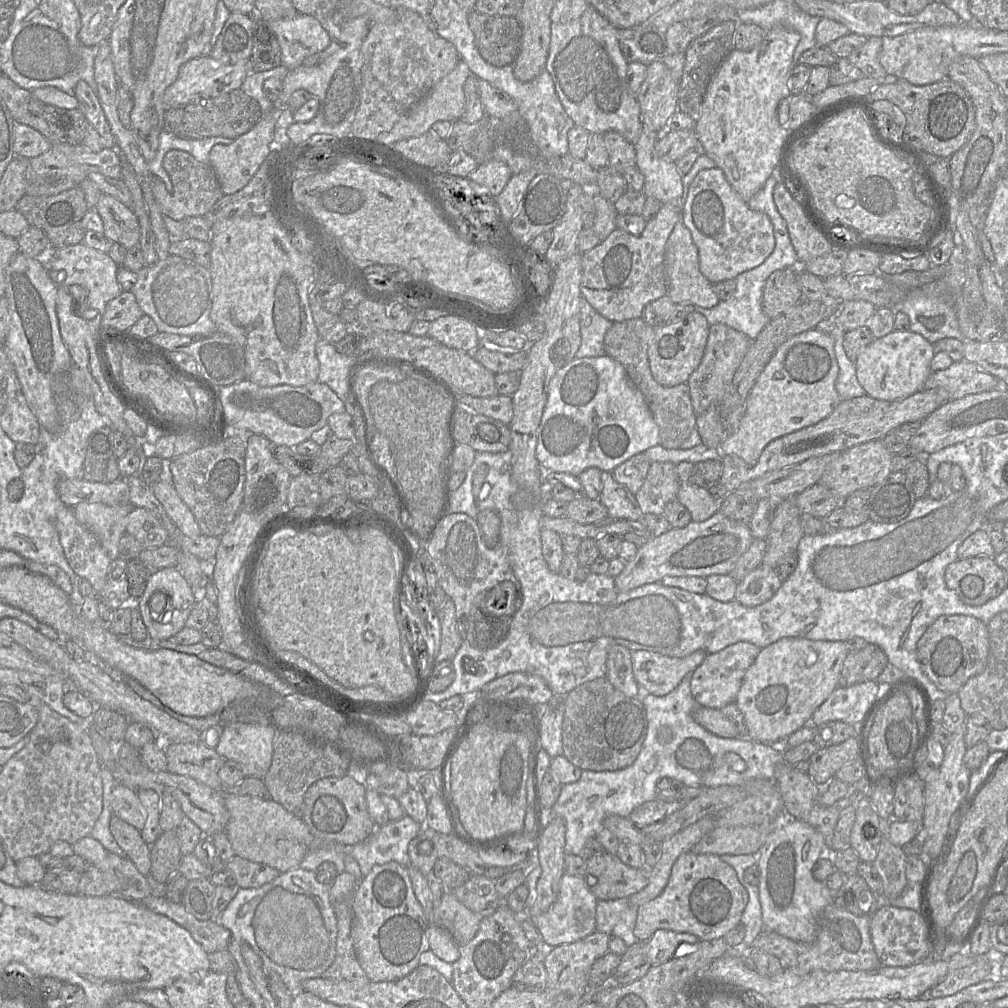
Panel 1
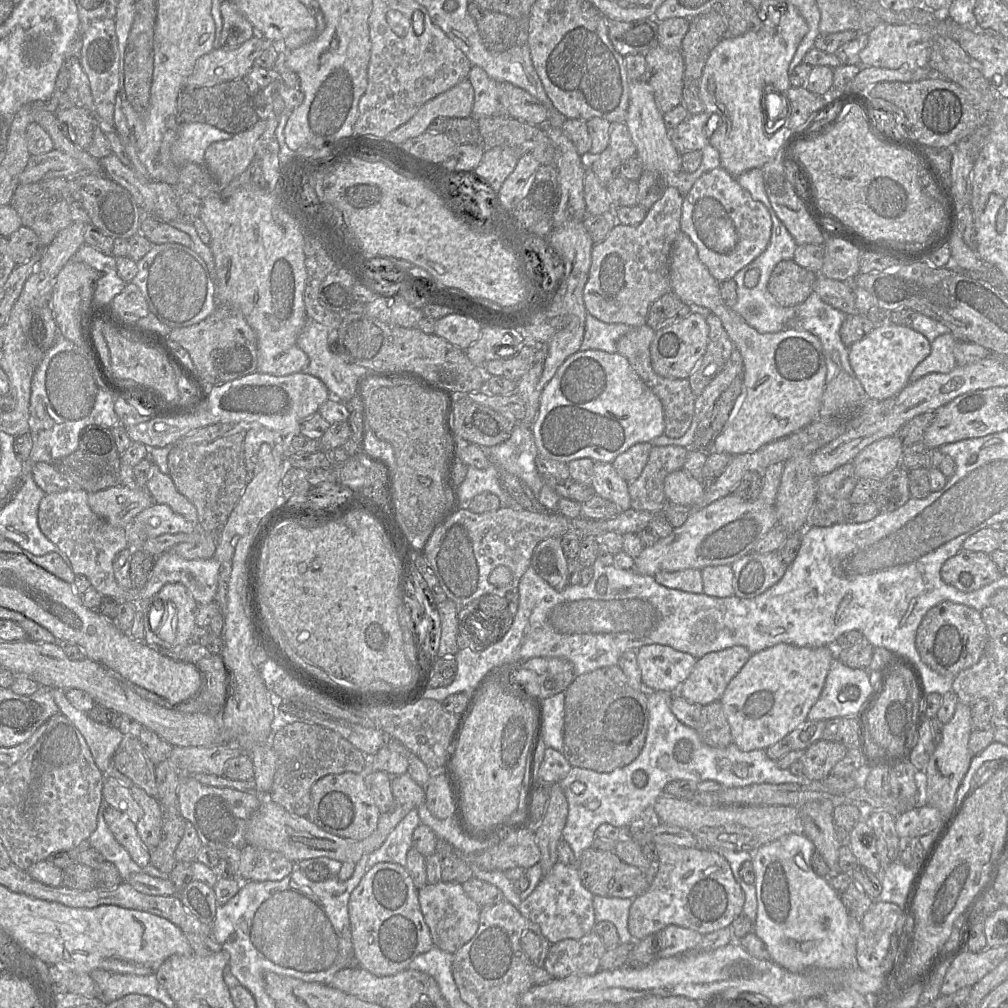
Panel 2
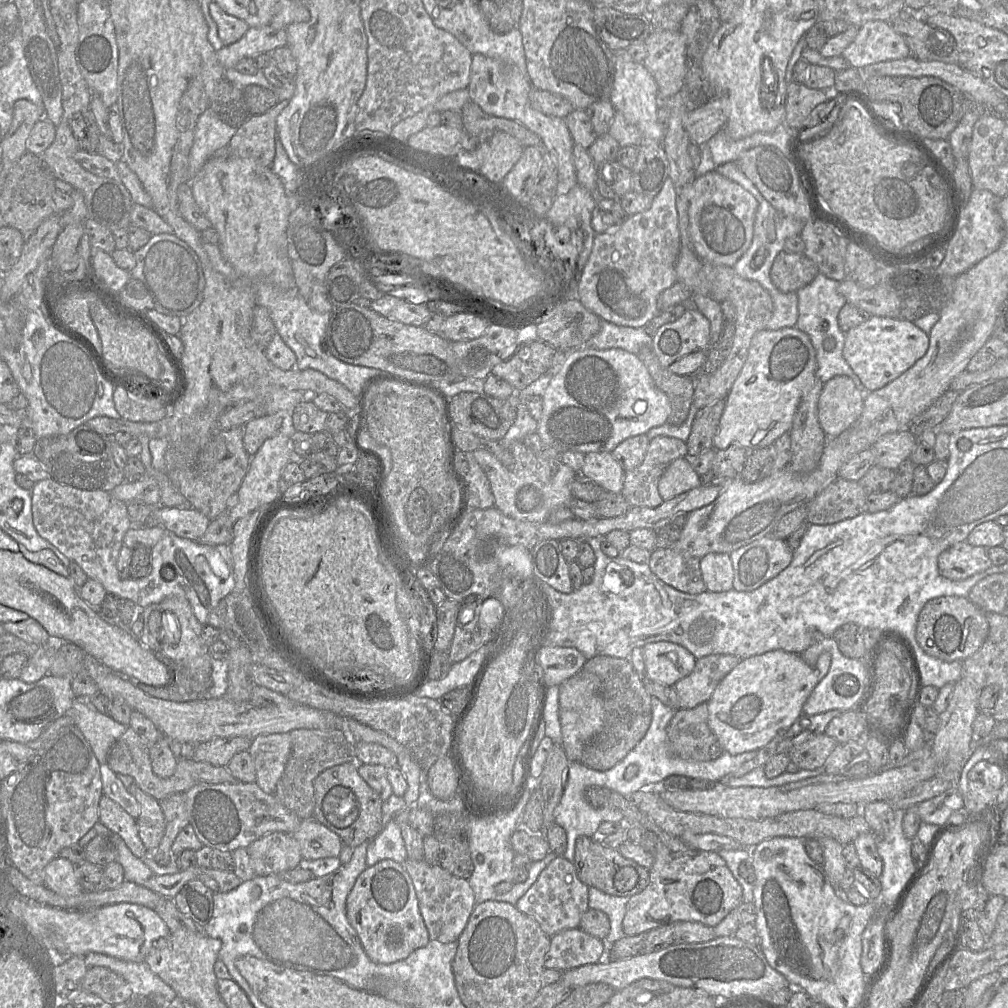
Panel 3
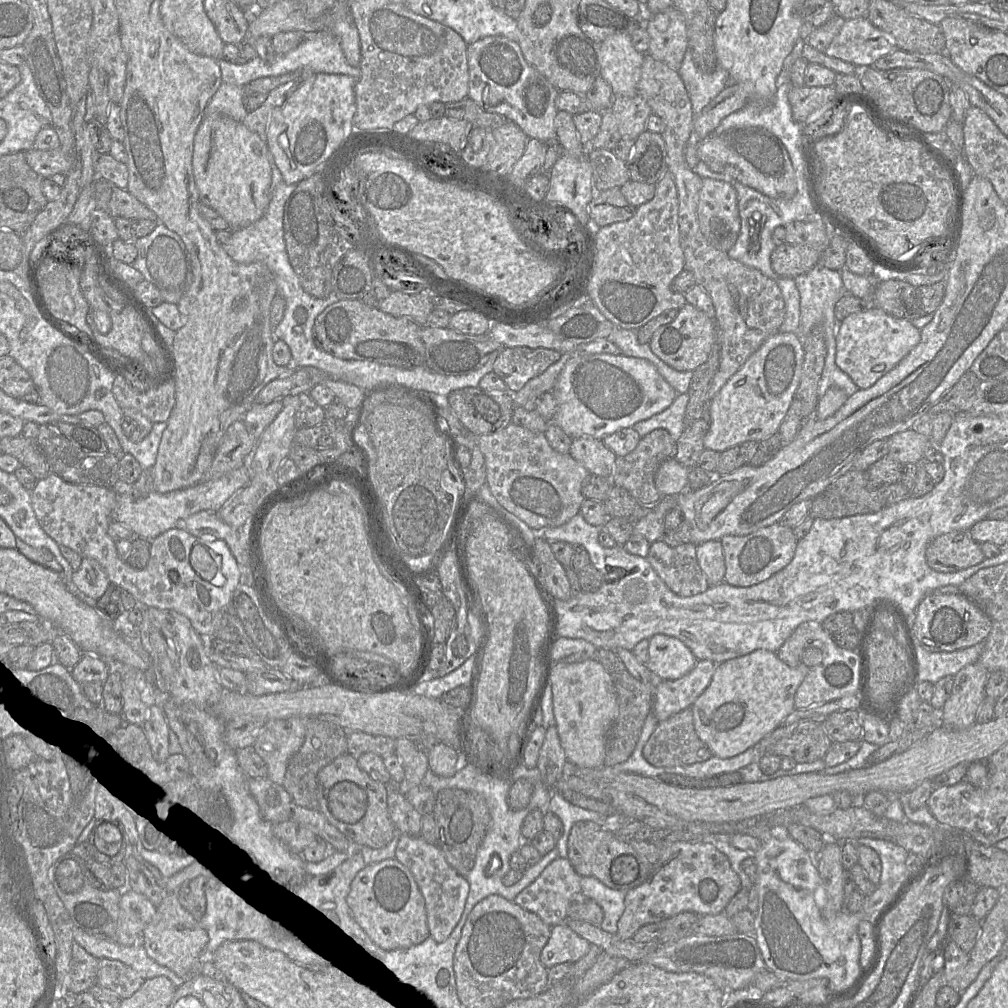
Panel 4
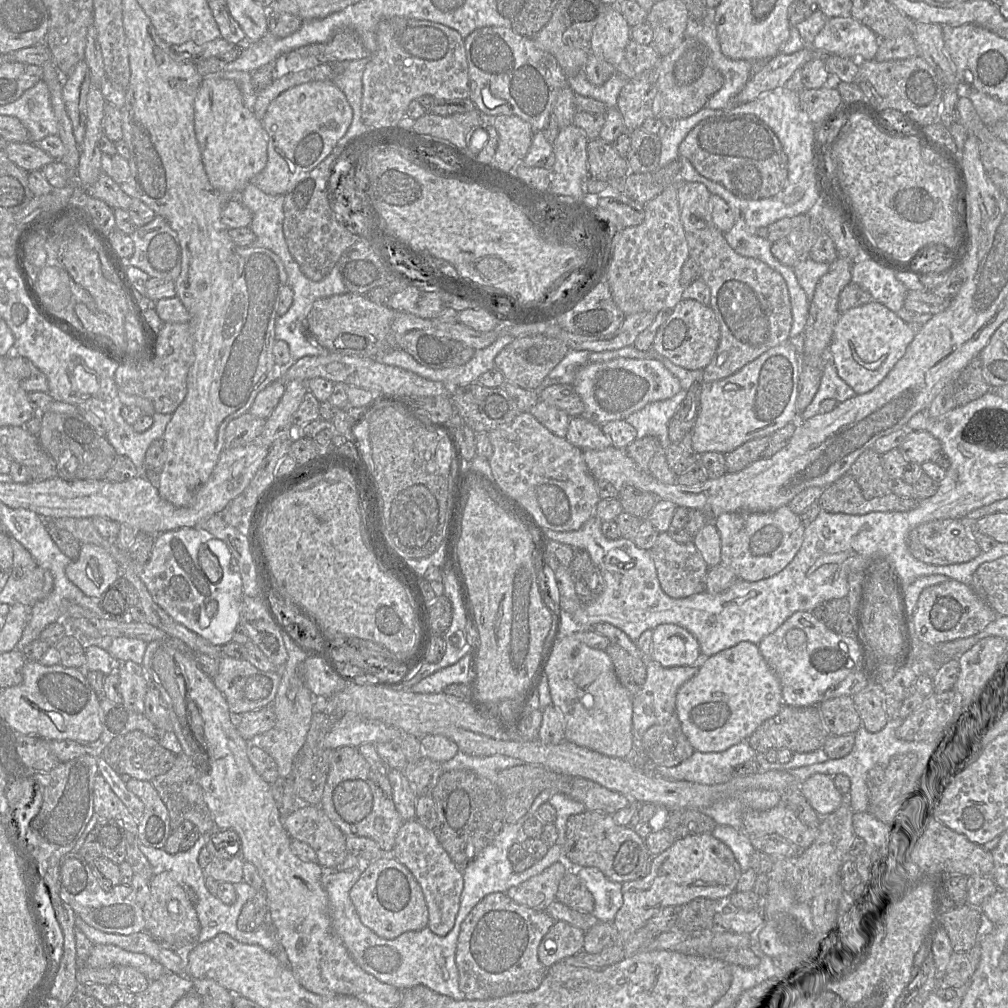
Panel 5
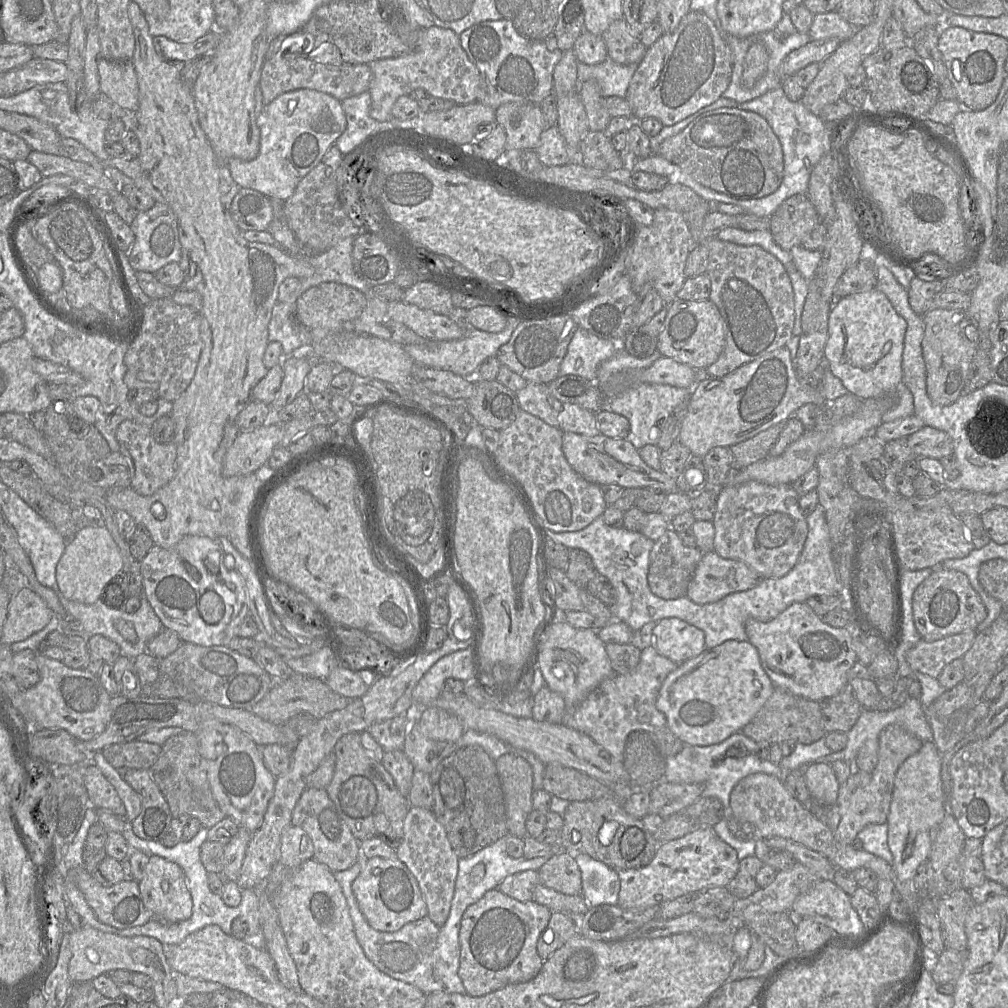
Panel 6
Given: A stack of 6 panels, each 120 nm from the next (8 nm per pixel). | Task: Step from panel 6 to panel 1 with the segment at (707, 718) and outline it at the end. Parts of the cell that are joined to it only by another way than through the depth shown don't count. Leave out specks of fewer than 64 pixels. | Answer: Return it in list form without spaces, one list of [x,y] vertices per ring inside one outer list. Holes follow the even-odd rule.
[[[785,637],[762,648],[747,669],[735,704],[744,716],[745,735],[752,740],[781,747],[786,738],[811,719],[814,711],[838,687],[843,662],[848,654],[844,641]]]

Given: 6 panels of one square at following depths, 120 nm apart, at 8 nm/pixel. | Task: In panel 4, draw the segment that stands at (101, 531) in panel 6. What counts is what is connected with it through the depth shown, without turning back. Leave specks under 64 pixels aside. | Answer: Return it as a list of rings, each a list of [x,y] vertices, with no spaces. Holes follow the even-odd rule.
[[[82,558],[81,566],[73,572],[73,582],[86,596],[98,600],[110,585],[106,572],[94,559]]]

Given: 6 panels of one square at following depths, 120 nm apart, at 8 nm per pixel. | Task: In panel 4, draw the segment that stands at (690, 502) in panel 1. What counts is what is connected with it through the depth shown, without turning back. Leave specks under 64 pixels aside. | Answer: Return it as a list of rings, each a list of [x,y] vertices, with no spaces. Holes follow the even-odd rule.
[[[668,458],[655,474],[655,486],[663,497],[676,497],[688,489],[688,472],[689,469],[675,458]]]

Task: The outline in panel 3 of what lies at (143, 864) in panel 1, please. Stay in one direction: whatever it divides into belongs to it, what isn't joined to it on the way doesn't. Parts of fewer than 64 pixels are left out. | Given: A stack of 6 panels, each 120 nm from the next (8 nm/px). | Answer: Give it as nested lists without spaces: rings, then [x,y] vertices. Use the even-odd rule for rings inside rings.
[[[104,794],[99,802],[99,822],[118,834],[136,857],[142,859],[147,854],[138,835],[136,820]]]

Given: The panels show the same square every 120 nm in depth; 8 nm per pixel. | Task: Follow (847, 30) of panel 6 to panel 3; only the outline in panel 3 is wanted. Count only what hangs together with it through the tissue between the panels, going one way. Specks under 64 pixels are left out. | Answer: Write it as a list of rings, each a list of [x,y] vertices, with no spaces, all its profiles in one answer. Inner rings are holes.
[[[870,20],[859,27],[854,41],[841,55],[851,67],[863,70],[867,66],[911,56],[903,37],[884,20]]]

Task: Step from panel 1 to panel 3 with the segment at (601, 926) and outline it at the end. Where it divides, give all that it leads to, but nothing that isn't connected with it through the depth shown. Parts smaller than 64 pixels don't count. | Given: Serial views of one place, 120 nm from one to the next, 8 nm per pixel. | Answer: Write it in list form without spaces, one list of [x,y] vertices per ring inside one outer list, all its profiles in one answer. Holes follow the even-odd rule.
[[[589,887],[589,908],[605,912],[610,920],[610,931],[605,939],[608,945],[626,936],[623,931],[623,919],[629,899],[628,896],[610,895],[595,887]]]

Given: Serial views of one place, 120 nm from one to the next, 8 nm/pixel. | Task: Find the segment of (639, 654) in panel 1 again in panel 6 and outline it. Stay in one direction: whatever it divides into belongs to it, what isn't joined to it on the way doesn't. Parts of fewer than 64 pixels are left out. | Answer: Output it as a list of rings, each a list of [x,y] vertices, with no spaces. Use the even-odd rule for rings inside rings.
[[[678,618],[657,622],[653,631],[653,646],[660,655],[677,664],[706,650],[703,631]]]

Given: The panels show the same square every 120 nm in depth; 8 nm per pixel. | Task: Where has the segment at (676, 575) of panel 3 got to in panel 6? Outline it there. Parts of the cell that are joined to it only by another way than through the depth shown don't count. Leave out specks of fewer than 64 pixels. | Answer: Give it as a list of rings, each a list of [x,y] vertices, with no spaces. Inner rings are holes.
[[[668,529],[655,543],[649,557],[648,585],[651,592],[664,600],[684,597],[703,553],[697,547],[687,547],[678,534]]]

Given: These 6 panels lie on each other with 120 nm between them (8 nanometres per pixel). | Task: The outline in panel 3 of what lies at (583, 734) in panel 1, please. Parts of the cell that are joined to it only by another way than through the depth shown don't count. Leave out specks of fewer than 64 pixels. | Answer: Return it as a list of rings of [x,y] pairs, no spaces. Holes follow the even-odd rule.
[[[594,656],[586,661],[582,670],[599,677],[605,716],[601,730],[585,745],[580,762],[597,771],[606,771],[623,760],[645,736],[652,720],[651,695],[629,658]]]

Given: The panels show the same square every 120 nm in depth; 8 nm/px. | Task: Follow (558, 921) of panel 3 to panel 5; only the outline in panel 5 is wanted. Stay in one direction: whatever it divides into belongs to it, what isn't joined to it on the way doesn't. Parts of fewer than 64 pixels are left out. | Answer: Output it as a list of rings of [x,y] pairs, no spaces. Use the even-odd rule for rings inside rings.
[[[558,861],[521,884],[510,887],[506,894],[518,904],[545,911],[557,900],[559,883],[570,869],[566,862]]]

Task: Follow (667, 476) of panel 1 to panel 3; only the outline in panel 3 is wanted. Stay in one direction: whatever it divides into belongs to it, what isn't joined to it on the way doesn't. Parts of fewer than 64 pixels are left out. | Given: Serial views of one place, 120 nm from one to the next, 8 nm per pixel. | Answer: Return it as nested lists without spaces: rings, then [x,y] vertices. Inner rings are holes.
[[[657,436],[650,440],[643,462],[633,470],[626,471],[622,495],[631,507],[659,506],[664,500],[658,492],[658,482],[666,467],[675,459],[687,457],[686,442],[673,437]]]

